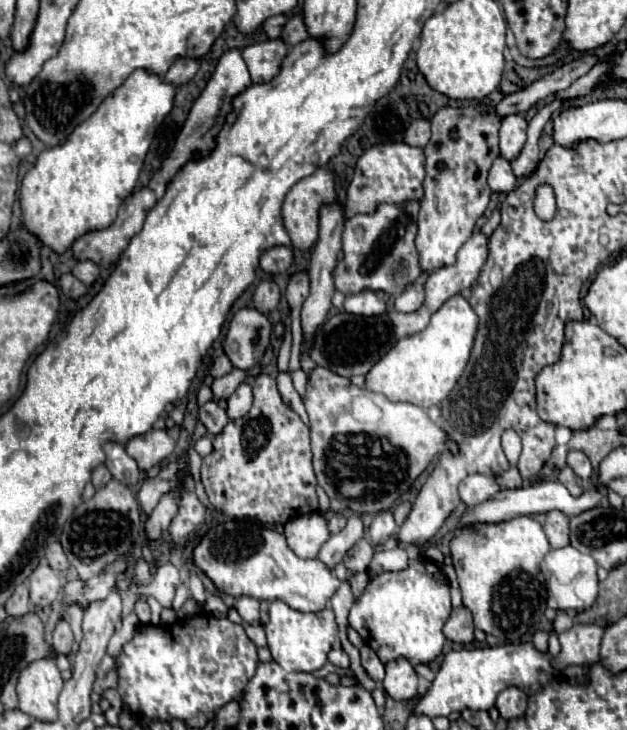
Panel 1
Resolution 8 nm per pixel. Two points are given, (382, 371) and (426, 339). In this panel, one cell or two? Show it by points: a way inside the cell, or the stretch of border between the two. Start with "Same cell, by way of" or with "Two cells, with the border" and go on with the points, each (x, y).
Same cell, by way of (405, 357)

